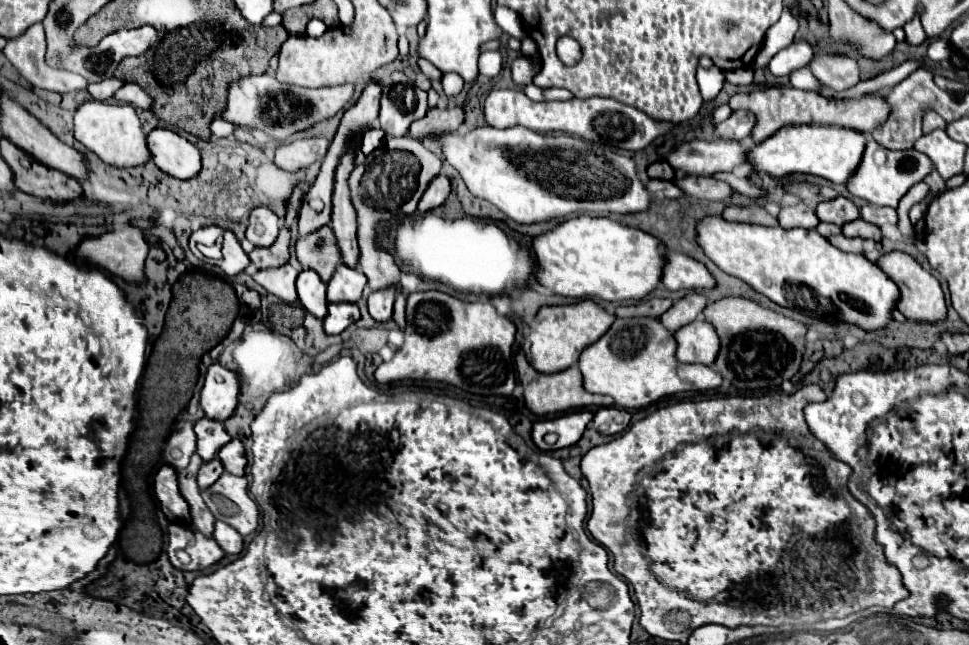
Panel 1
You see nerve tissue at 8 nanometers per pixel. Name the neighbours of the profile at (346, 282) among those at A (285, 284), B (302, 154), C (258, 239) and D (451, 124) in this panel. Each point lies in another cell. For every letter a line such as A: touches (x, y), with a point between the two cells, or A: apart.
A: apart
B: apart
C: apart
D: apart

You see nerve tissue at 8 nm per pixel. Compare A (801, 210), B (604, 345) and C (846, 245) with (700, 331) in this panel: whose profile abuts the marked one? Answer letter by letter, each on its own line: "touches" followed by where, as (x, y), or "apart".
A: apart
B: touches (681, 360)
C: apart

